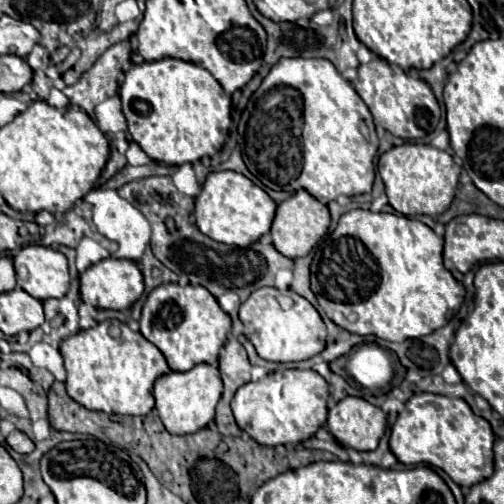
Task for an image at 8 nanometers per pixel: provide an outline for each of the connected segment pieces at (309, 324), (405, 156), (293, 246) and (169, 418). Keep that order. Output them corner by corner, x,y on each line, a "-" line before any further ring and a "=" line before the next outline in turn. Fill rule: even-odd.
274,287
256,289
240,307
240,321
244,323
244,335
252,341
256,353
266,361
290,363
290,361
306,361
314,355
322,353
326,347
326,325
320,313
312,307
310,301
304,301
298,293
286,291
280,293
-
276,297
290,299
290,307
280,303
=
407,141
400,147
392,147
390,151
380,155
378,173
384,181
388,201
398,213
410,217
416,215
434,217
450,207
458,187
460,165
456,165
452,155
446,151
440,151
432,145
=
298,189
292,197
282,201
276,209
276,219
272,223
272,243
274,247
290,259
298,259
310,253
310,249
326,235
330,227
330,213
328,207
316,201
306,189
=
196,365
190,371
184,373
170,373
162,375
154,383
154,399
156,399
156,411
166,427
168,433
186,435
196,433
204,425
208,425
214,419
216,403
222,395
222,379
218,373
218,367
214,365

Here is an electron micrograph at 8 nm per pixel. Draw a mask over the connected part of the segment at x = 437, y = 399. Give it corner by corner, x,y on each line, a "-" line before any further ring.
416,393
406,401
406,409
398,415
392,433
390,449
404,465
428,463
446,471
460,487
476,485
488,479
494,471
492,455
494,433
484,417
474,415
470,405
458,397
434,393

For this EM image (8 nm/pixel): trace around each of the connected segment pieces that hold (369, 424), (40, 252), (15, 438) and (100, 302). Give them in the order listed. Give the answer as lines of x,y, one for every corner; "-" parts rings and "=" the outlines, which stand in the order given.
346,397
328,411
326,427
344,447
372,451
386,431
386,415
360,397
=
26,245
14,257
18,287
44,301
64,297
70,289
68,261
60,251
44,245
=
12,431
12,433
6,437
6,443
8,443
16,453
32,453
32,451
34,451
32,439
28,439
22,431
=
102,259
100,263
88,267
80,275
80,297
84,303
100,307
100,309
128,309
136,303
136,299
144,293
142,273
134,261
128,259

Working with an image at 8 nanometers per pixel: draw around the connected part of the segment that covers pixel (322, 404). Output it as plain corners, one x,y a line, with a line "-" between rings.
287,366
278,370
272,367
270,374
252,382
236,391
232,411
238,427
260,445
276,447
284,443
302,443
326,423
326,401
330,393
328,383
316,371
288,369

